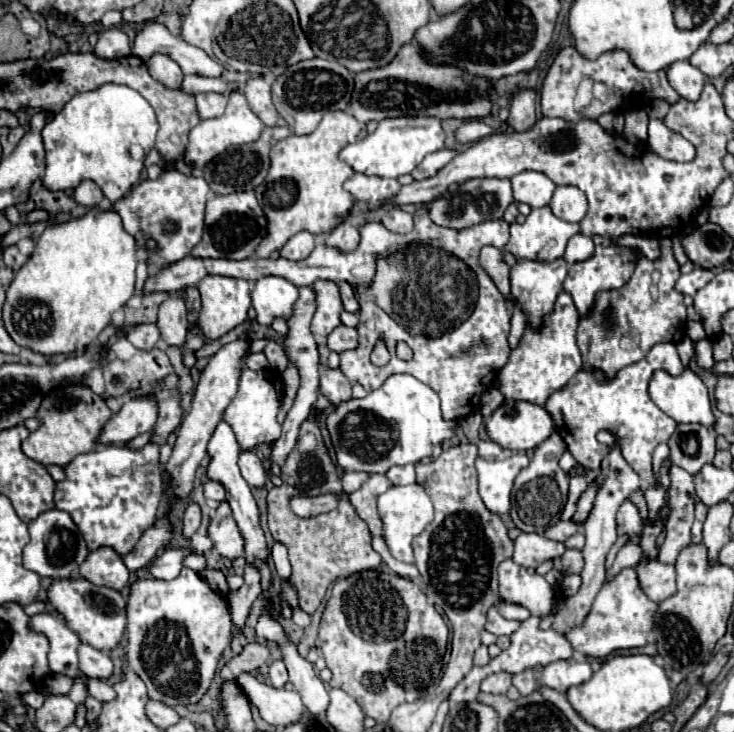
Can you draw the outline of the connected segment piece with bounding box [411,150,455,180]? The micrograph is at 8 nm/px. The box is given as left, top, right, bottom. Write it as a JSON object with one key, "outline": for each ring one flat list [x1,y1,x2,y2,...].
{"outline":[[437,150,437,152,425,156,425,160,411,172,411,176,413,176,415,180,431,178,431,176,435,176,449,160,453,160,453,156,455,156,453,150]]}

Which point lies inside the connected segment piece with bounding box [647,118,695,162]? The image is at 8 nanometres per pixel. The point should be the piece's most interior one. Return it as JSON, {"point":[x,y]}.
{"point":[665,143]}

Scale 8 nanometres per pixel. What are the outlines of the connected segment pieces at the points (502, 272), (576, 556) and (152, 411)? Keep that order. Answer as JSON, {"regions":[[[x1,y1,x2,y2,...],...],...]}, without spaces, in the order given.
{"regions":[[[483,246,481,256,479,256,481,268,491,276,495,286,503,296,509,296,509,266,503,260,501,250,493,246]],[[567,550,561,558,555,558,555,568,561,572,561,574,567,574,571,568,575,568,575,574,579,574,583,570,583,554,581,550]],[[129,398,121,410,109,418,103,426,97,442,99,444,125,444,135,436,153,430,157,422,157,400,155,398]]]}

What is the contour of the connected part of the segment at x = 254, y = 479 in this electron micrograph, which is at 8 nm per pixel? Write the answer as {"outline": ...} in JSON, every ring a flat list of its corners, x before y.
{"outline":[[243,450,239,456,239,468,241,468,241,476,247,480,249,486,253,488,263,488,267,474,263,470,263,464,259,460,259,456,251,450]]}

